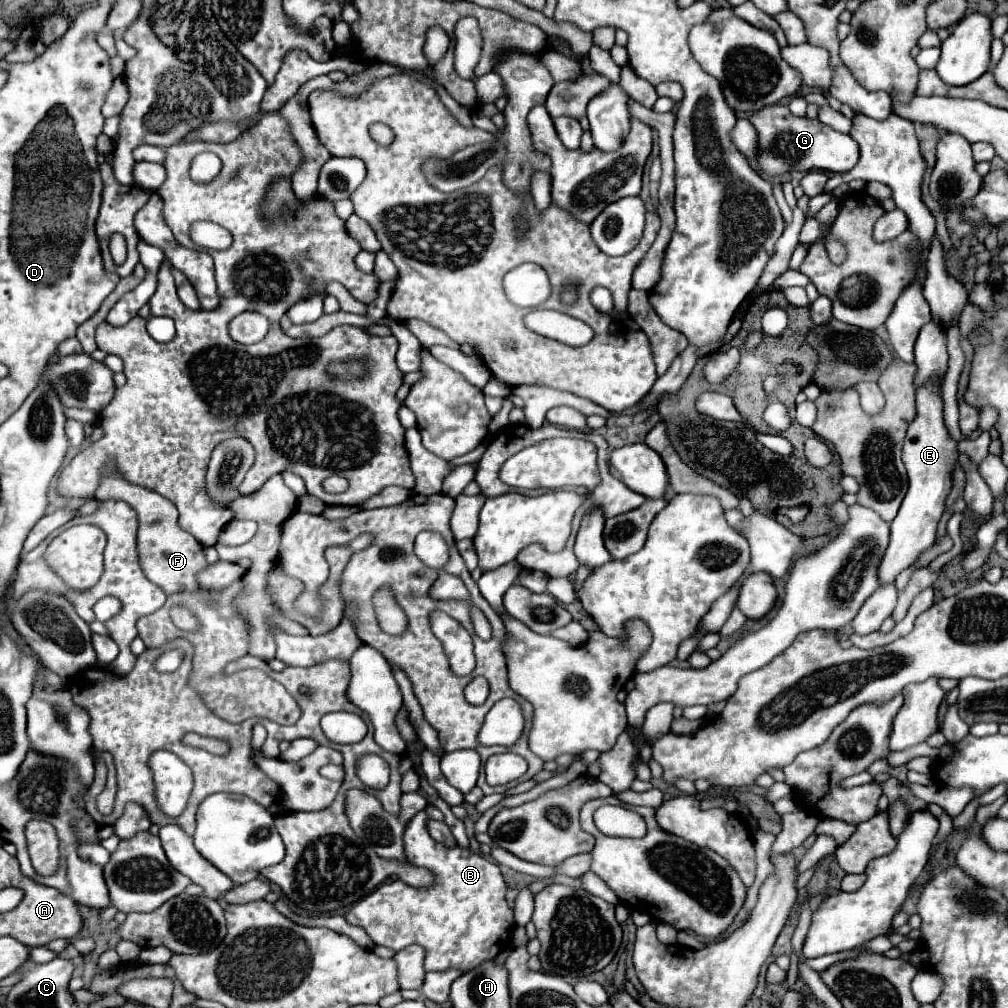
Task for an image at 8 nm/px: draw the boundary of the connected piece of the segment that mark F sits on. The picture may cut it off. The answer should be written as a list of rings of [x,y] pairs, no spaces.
[[[108,465],[106,475],[102,479],[100,489],[96,491],[96,499],[118,499],[128,503],[138,513],[137,550],[142,569],[152,583],[164,589],[166,595],[172,595],[176,591],[192,591],[198,587],[196,573],[206,569],[208,561],[204,557],[204,547],[178,525],[178,513],[176,505],[162,497],[156,491],[132,485],[124,479],[118,479],[116,467]]]

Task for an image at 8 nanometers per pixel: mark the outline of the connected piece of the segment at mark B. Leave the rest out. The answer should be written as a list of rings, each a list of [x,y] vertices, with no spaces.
[[[422,810],[408,823],[403,837],[405,853],[410,863],[432,871],[436,883],[426,889],[406,885],[404,881],[382,883],[376,891],[372,891],[368,897],[358,901],[346,913],[346,921],[350,925],[362,927],[376,945],[384,945],[394,951],[414,943],[422,945],[426,949],[426,961],[424,961],[426,971],[444,971],[450,967],[460,971],[470,971],[478,967],[482,961],[494,959],[510,943],[510,929],[514,927],[514,915],[506,903],[506,883],[500,873],[500,867],[490,859],[486,859],[484,855],[474,853],[472,849],[464,849],[460,845],[446,847],[434,841],[426,831],[426,821],[428,815]]]

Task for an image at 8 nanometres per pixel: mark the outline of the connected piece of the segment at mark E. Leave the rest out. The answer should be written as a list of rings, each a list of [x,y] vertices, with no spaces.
[[[916,389],[916,417],[908,427],[902,451],[910,487],[896,519],[890,523],[890,545],[878,565],[880,585],[894,583],[898,573],[908,569],[936,539],[936,525],[944,513],[946,493],[950,493],[950,473],[958,459],[958,441],[950,439],[946,429],[944,401],[940,395],[942,393],[930,393],[930,389]]]

